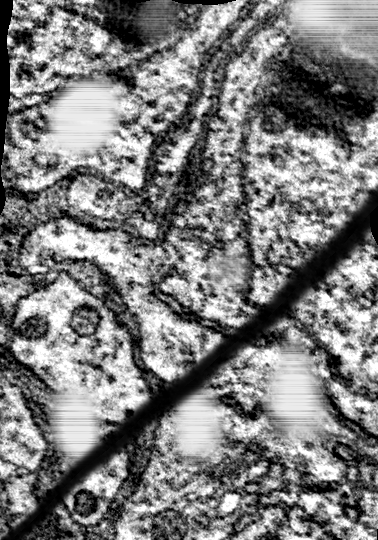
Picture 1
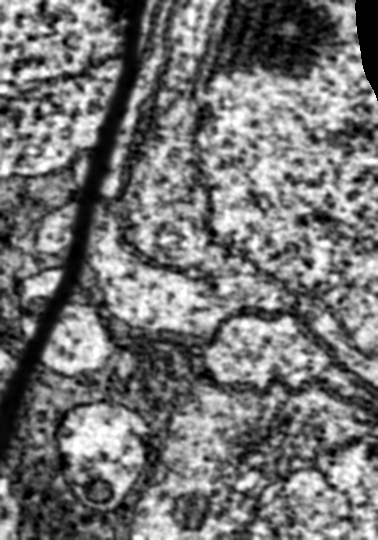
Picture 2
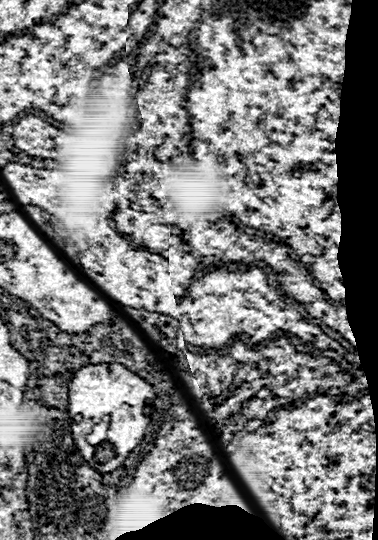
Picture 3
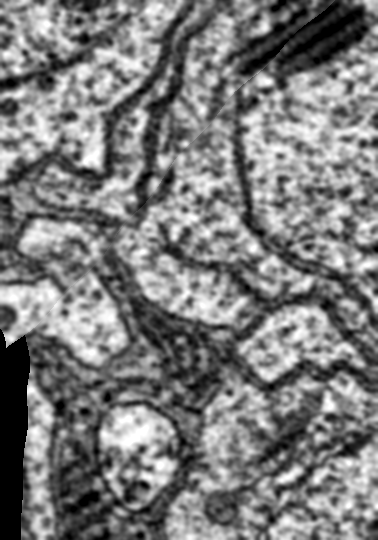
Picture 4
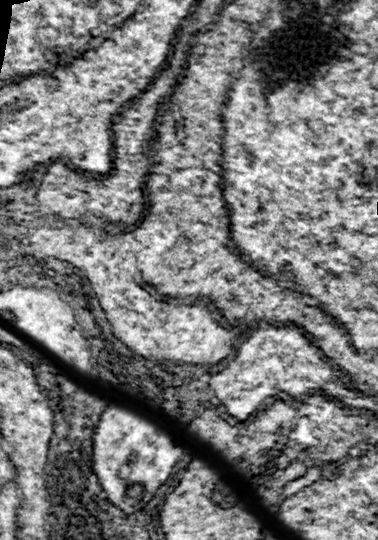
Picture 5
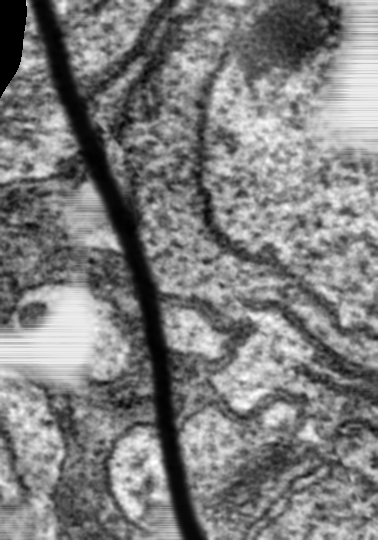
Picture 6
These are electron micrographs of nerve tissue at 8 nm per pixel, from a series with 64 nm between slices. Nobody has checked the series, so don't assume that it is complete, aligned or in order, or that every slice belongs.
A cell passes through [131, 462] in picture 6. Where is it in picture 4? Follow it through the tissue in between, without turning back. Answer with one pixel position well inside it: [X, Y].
[138, 433]

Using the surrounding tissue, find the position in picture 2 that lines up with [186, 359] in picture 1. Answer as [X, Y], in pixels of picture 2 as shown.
[150, 305]

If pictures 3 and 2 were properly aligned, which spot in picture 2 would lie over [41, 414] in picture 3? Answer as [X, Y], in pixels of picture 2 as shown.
[26, 454]

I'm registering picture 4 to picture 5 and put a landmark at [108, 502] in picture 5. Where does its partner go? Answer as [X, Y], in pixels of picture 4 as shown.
[112, 502]

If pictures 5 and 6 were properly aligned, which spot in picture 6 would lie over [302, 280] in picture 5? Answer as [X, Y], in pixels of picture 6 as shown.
[283, 261]

